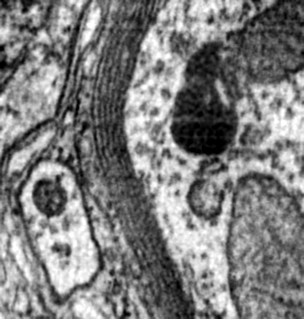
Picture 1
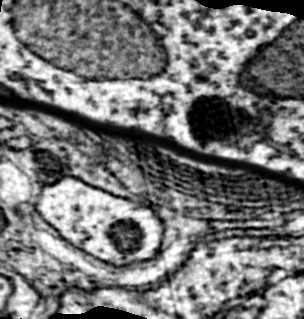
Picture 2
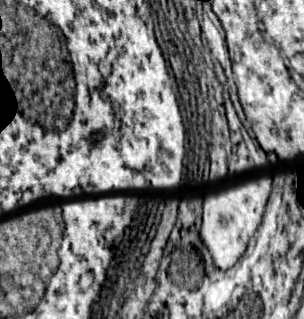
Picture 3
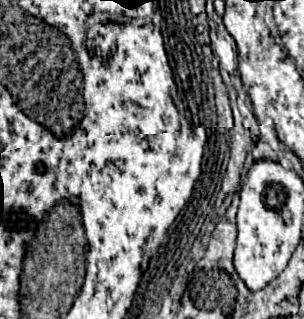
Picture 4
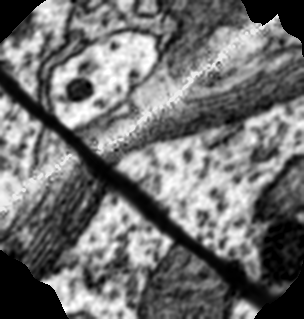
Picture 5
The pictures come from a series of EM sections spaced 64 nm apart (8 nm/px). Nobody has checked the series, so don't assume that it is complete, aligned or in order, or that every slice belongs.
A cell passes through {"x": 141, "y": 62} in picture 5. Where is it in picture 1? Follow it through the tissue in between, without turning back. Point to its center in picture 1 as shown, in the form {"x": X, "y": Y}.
{"x": 53, "y": 209}

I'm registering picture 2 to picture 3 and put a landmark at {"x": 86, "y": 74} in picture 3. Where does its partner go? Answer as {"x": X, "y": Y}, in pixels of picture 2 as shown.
{"x": 275, "y": 115}

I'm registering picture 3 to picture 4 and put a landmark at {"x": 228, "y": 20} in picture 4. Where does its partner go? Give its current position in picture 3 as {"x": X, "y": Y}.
{"x": 219, "y": 12}

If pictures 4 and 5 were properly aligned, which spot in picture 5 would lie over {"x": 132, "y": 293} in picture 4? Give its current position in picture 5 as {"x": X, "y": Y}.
{"x": 267, "y": 109}

